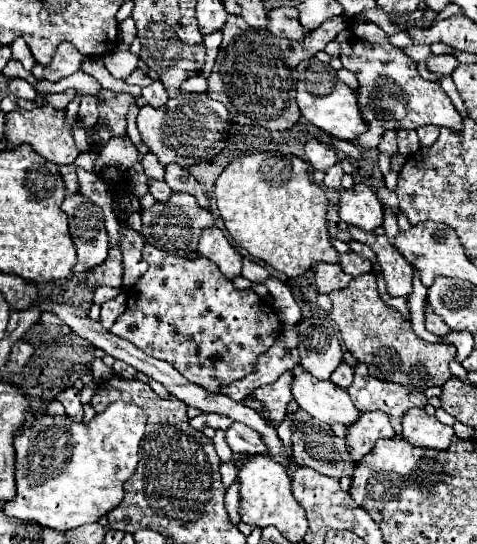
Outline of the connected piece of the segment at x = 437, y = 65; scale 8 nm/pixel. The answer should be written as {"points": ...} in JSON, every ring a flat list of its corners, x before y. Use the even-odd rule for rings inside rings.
{"points":[[445,54,445,56,431,56,431,58,427,60,429,70,437,72,437,74,439,74,439,78,441,78,441,76,445,76,445,74,451,74,451,72,455,70,455,66,457,66,457,64,459,64,459,62,457,62,457,58,455,58,455,56,451,56,451,54]]}

